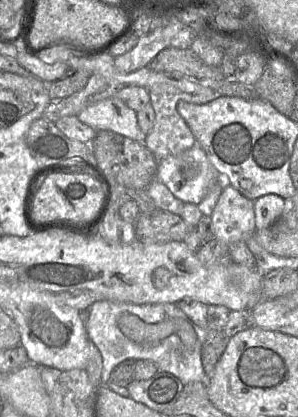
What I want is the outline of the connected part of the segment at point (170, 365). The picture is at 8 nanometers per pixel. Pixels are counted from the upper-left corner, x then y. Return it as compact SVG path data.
M98 301L86 309L84 324L90 341L102 357L101 386L107 386L124 398L130 398L128 388L111 383L110 376L115 367L128 359L151 360L159 371L174 375L183 385L207 382L201 349L209 330L196 325L174 303L133 304Z

